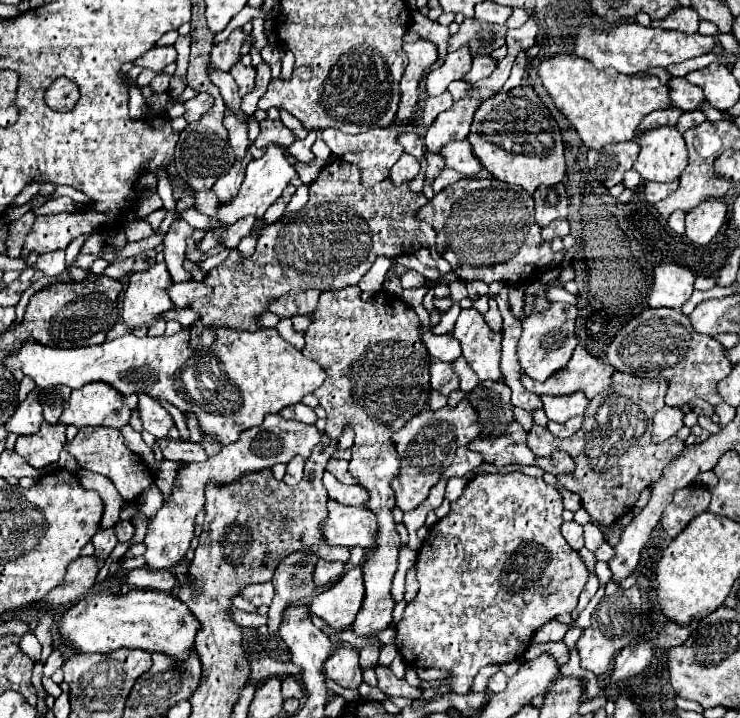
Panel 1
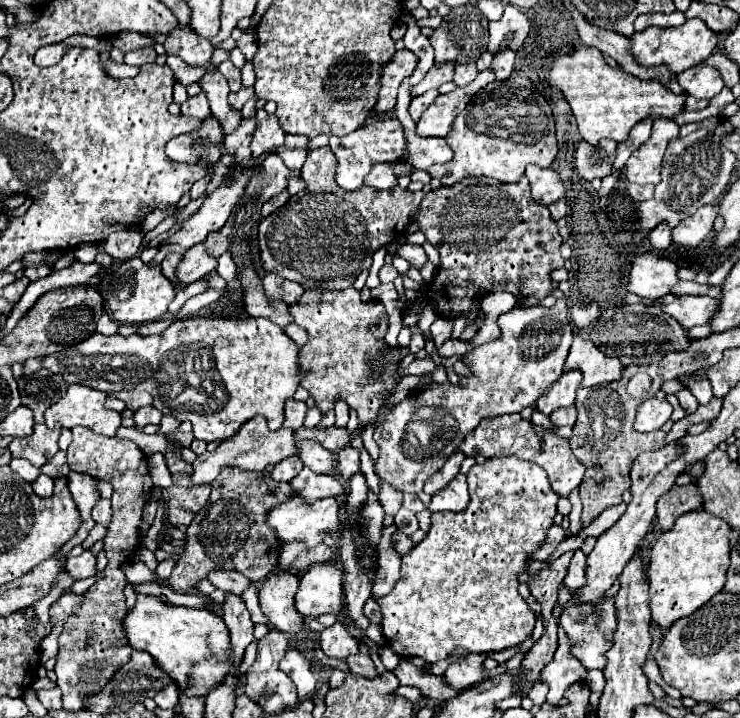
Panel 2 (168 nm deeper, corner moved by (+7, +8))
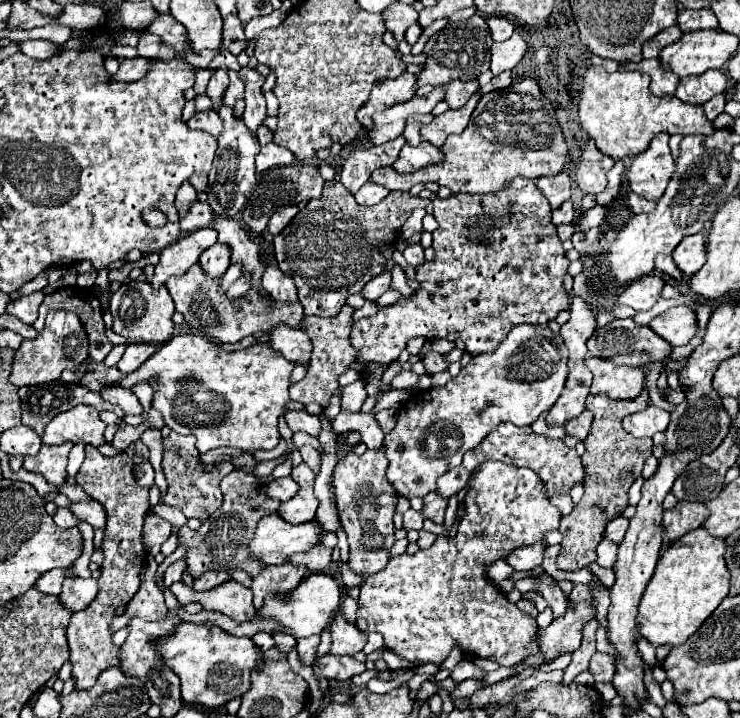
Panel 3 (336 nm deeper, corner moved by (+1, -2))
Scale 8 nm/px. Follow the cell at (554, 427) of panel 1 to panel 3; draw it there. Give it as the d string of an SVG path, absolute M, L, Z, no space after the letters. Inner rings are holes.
M586 409L586 411L580 413L578 417L570 419L564 427L566 427L566 433L568 433L568 435L574 435L574 437L578 437L580 441L584 441L586 435L588 435L588 431L590 431L590 425L592 425L592 413Z

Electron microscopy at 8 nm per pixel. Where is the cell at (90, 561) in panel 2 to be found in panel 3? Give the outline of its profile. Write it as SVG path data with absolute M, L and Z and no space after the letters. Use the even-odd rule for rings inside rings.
M66 579L58 599L62 607L68 607L68 611L76 613L88 607L88 603L92 603L96 593L98 593L96 579Z

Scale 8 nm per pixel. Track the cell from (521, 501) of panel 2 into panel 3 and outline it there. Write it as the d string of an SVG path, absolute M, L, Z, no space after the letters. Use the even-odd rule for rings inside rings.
M486 461L478 465L472 471L466 487L464 515L460 517L458 533L452 539L438 537L430 549L418 551L414 555L404 553L392 557L386 569L368 577L360 591L356 627L364 633L380 633L384 637L386 649L410 661L418 659L424 663L440 665L448 657L450 649L454 645L460 645L462 651L492 659L498 665L512 667L514 663L520 663L522 659L538 651L538 625L514 603L508 603L484 573L494 561L506 559L516 547L542 541L546 531L558 529L560 517L560 511L548 501L546 489L534 471L500 461Z

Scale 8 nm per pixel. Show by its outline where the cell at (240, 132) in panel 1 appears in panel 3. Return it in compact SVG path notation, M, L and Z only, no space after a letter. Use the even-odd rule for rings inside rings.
M220 67L220 69L214 71L214 75L212 75L210 83L208 83L208 91L206 91L206 95L214 103L214 109L220 109L222 95L224 95L226 87L228 87L228 69L226 67Z

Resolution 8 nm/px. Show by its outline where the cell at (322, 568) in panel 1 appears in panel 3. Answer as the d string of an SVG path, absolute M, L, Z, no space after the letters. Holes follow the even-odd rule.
M320 543L318 547L312 547L312 549L304 551L304 553L292 555L292 563L306 565L310 571L322 571L322 569L326 569L330 565L330 561L332 561L330 557L332 557L332 549L328 549L328 547L324 547Z

